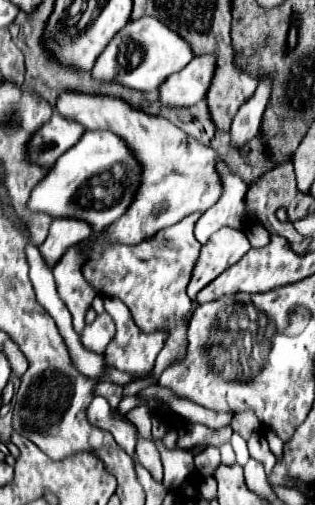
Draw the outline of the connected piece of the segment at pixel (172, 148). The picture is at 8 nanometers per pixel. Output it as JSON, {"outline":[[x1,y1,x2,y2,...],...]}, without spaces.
{"outline":[[60,92,56,98,56,110,68,120,76,120,76,122,84,124,86,130,110,130,110,132,118,134,134,150,134,156,140,158,140,164,144,168,142,170,142,186,140,186,140,192,136,194,136,200,130,204,128,214,124,214,116,224,108,226,106,240,102,244,108,244,110,240,118,240,122,244,138,244,140,240,154,236,158,230,168,228,168,224,180,222,184,216,188,216,192,212,206,212,220,200,222,176,216,170,218,154,210,146,204,146,198,140,188,138,188,134,184,134,170,120,166,120,162,116,146,114,116,96,84,94,84,92]]}

